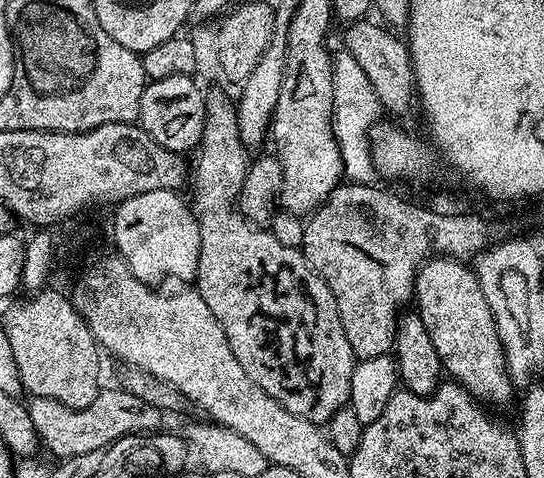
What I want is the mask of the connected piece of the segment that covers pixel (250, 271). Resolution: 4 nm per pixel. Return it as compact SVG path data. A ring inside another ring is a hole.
M215 90L208 91L205 96L205 126L203 127L203 136L199 139L197 149L199 157L195 160L195 168L193 164L193 180L195 176L193 211L199 221L199 233L201 234L199 265L195 271L194 283L197 285L197 291L201 294L201 298L205 298L205 306L209 306L209 310L213 310L213 318L217 318L217 322L221 322L221 330L225 330L225 338L229 338L229 346L233 350L233 355L237 358L237 362L241 362L241 370L245 370L245 374L249 374L249 378L253 382L257 382L257 386L261 386L261 390L265 390L265 394L269 394L269 398L276 400L285 410L289 410L309 422L323 426L333 418L333 414L337 414L337 410L344 408L350 401L351 379L357 361L349 342L345 338L345 330L341 326L341 314L337 310L337 302L333 298L327 283L312 270L311 264L303 257L302 251L293 246L281 246L281 242L277 242L277 238L273 238L270 230L252 224L239 211L237 197L241 190L241 182L245 182L245 174L249 163L249 150L241 142L239 127L237 126L237 114L235 113L236 101L232 97L230 100L223 92L213 91Z

